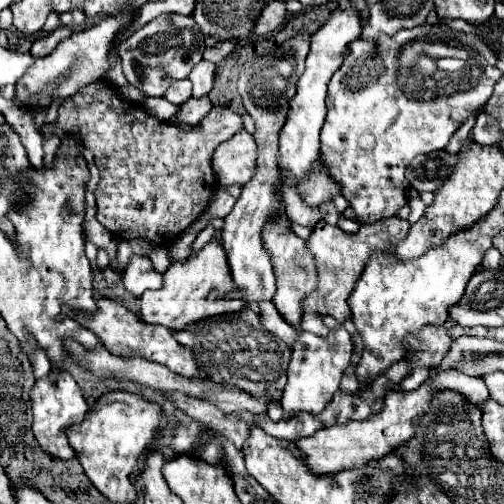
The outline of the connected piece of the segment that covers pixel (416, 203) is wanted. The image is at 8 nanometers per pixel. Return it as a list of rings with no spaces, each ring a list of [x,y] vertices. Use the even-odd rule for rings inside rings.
[[[410,199],[408,205],[410,205],[410,209],[412,209],[412,213],[410,213],[410,217],[408,217],[408,223],[416,223],[416,221],[422,217],[426,205],[424,205],[420,199]]]

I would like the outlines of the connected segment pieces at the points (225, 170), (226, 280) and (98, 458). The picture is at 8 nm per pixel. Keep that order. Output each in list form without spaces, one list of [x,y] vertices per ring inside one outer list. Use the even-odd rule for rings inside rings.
[[[240,129],[232,139],[218,145],[212,167],[220,185],[240,185],[244,187],[256,171],[256,143],[254,137]]]
[[[212,239],[200,251],[192,253],[184,263],[172,263],[166,271],[166,283],[158,291],[146,291],[142,295],[142,319],[152,325],[164,325],[168,329],[180,331],[186,325],[230,311],[240,311],[246,307],[242,299],[228,299],[226,293],[234,289],[230,267],[226,265],[226,251],[222,245]],[[210,293],[216,293],[216,299],[208,299]]]
[[[112,391],[104,395],[104,401],[90,413],[80,431],[74,431],[72,425],[66,429],[66,435],[94,487],[108,501],[134,503],[136,489],[130,483],[130,473],[136,467],[142,451],[156,439],[164,425],[166,417],[156,403],[144,401],[142,397],[128,391]]]

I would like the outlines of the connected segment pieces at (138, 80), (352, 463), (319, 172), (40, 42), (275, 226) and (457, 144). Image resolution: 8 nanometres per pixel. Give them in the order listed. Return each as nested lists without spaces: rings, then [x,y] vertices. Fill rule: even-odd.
[[[164,13],[162,17],[150,21],[150,25],[144,25],[124,39],[118,47],[118,55],[122,59],[128,83],[142,89],[146,97],[162,97],[172,81],[186,79],[190,69],[202,61],[204,49],[204,35],[192,17]]]
[[[432,373],[430,379],[422,383],[416,391],[404,391],[404,393],[388,391],[382,413],[366,421],[350,421],[348,425],[334,425],[334,427],[316,431],[312,437],[298,439],[296,445],[298,449],[304,451],[306,463],[310,465],[310,469],[314,469],[316,473],[336,473],[342,469],[358,469],[370,463],[372,459],[378,461],[380,457],[384,457],[386,453],[394,451],[398,445],[408,441],[414,435],[412,419],[430,411],[430,401],[434,397],[434,391],[430,389],[430,385],[434,379],[436,379],[436,373]]]
[[[314,161],[314,173],[302,185],[298,185],[298,191],[302,193],[302,199],[314,207],[328,203],[332,201],[332,197],[342,193],[342,189],[338,189],[338,185],[334,185],[334,181],[326,177],[326,169],[322,169],[322,161]]]
[[[60,25],[60,27],[54,29],[52,33],[38,37],[38,39],[32,43],[32,51],[30,51],[30,53],[34,53],[34,57],[46,57],[46,55],[52,53],[52,49],[54,49],[64,37],[68,37],[68,35],[72,35],[72,29],[70,29],[68,25]]]
[[[278,209],[278,215],[274,217],[274,221],[270,221],[270,225],[266,225],[264,229],[264,245],[266,251],[270,253],[270,261],[274,265],[274,277],[276,277],[276,295],[274,295],[274,305],[276,309],[282,313],[282,317],[290,323],[290,325],[298,325],[302,319],[302,307],[300,301],[302,297],[310,295],[316,289],[316,265],[312,255],[306,249],[304,239],[300,239],[292,229],[290,229],[290,219],[286,217],[284,209]]]
[[[479,112],[468,118],[464,124],[451,137],[445,151],[450,154],[456,154],[460,150],[462,143],[468,138],[472,127],[475,124]]]

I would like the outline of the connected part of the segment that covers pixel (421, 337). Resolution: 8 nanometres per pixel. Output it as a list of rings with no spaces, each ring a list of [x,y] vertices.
[[[444,323],[444,325],[424,325],[420,331],[418,331],[418,335],[410,335],[410,337],[406,337],[406,349],[408,349],[408,361],[410,361],[410,371],[406,373],[406,375],[410,375],[416,367],[436,367],[438,366],[444,355],[446,355],[450,349],[450,345],[452,345],[452,337],[448,335],[448,327],[450,327],[452,323]]]

